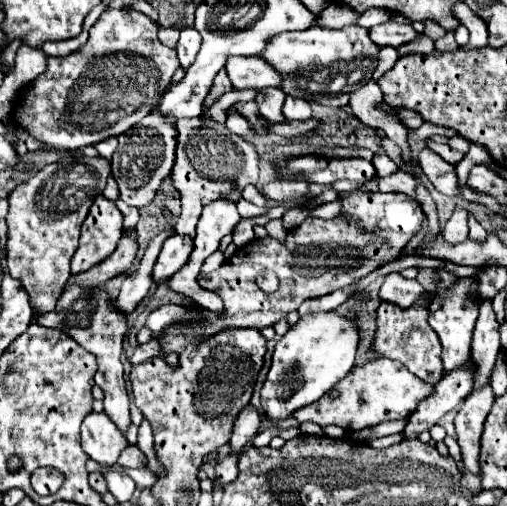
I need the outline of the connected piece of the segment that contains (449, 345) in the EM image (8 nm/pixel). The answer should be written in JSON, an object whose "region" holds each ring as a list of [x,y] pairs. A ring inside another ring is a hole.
{"region":[[[460,277],[448,289],[438,291],[432,299],[430,307],[434,309],[434,313],[430,313],[428,321],[442,341],[444,373],[464,365],[470,359],[470,341],[472,341],[474,323],[478,319],[478,289],[476,289],[476,285],[478,285],[476,277]]]}

